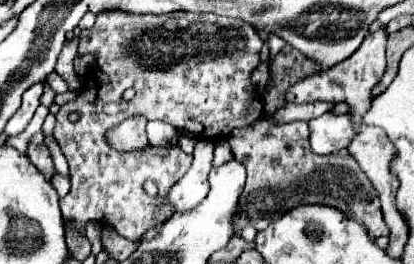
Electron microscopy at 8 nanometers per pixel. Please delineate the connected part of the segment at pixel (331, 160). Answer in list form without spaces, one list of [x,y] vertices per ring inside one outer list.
[[[262,119],[244,129],[236,129],[228,135],[232,155],[248,171],[244,193],[238,201],[234,213],[234,231],[240,233],[244,227],[252,225],[262,231],[270,221],[276,221],[282,213],[290,211],[294,205],[302,203],[326,203],[344,211],[348,219],[366,225],[372,239],[388,235],[386,223],[382,221],[382,211],[378,205],[378,195],[370,185],[368,177],[362,173],[348,149],[336,151],[332,155],[314,155],[308,145],[308,125],[306,121],[292,121],[286,125],[272,125]]]

